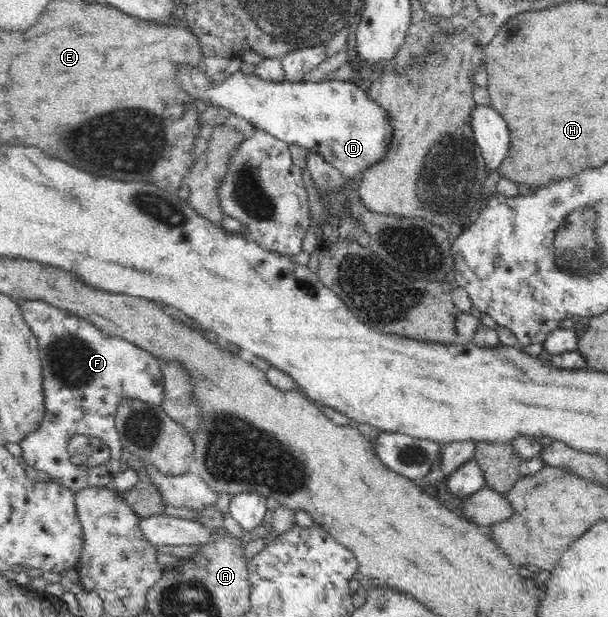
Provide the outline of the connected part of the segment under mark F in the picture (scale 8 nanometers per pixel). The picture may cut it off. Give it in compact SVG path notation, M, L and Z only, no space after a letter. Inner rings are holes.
M19 300L24 321L38 339L40 358L43 367L44 403L46 412L44 420L38 425L38 430L30 432L28 438L22 438L19 446L23 452L23 459L36 470L50 475L52 481L73 490L75 493L90 486L112 486L116 474L124 467L122 463L123 446L119 433L115 428L115 417L118 406L124 398L137 399L152 406L162 405L164 402L164 375L160 371L160 364L148 351L109 333L101 331L91 322L61 308L38 300ZM77 435L98 438L107 449L107 459L100 465L79 467L69 458L68 442Z

